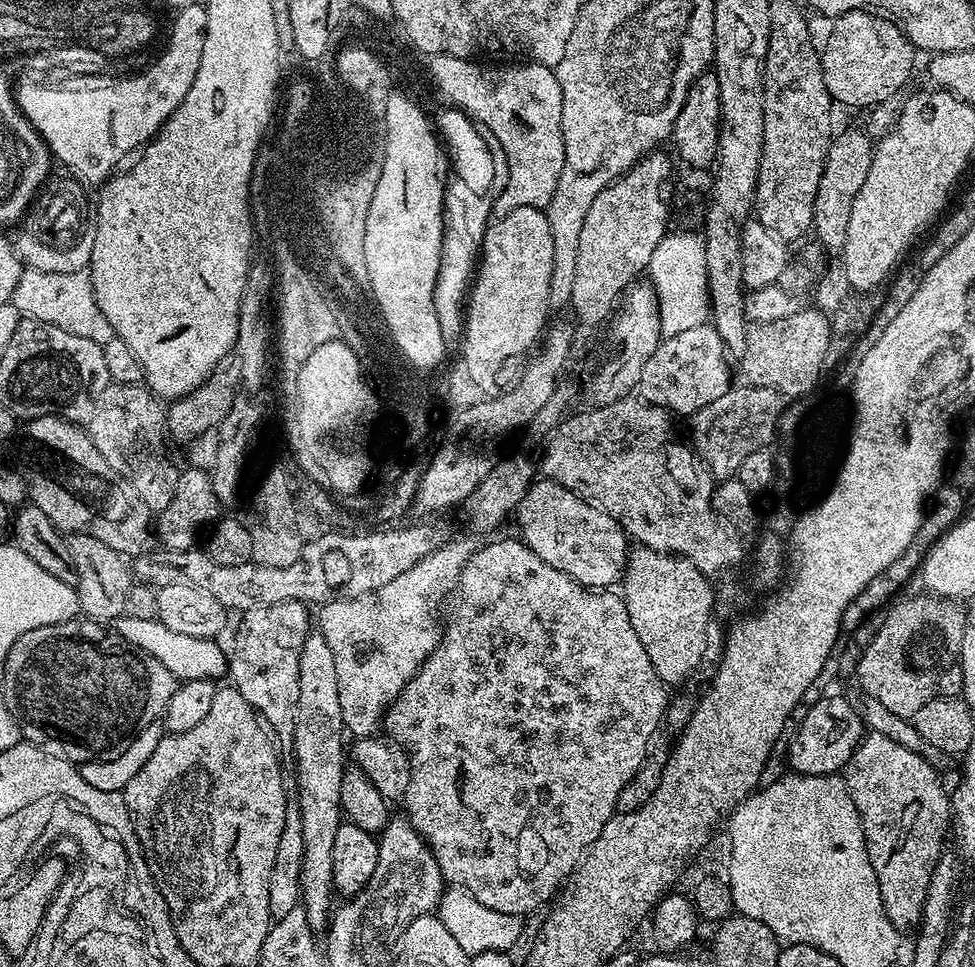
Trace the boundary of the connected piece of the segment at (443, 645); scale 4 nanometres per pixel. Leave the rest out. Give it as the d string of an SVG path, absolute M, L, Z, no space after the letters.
M523 539L516 540L492 540L489 544L484 544L480 549L473 551L468 559L464 561L460 571L454 581L454 593L456 592L456 601L452 604L452 613L448 616L448 625L443 625L442 635L439 637L437 646L429 656L420 665L420 669L415 672L408 684L400 691L399 696L388 705L383 717L382 728L389 732L387 735L399 747L403 748L405 753L410 754L410 771L408 774L408 785L402 797L403 815L408 817L408 821L414 826L414 830L420 835L428 849L434 854L434 858L440 867L440 873L444 875L445 881L449 885L461 888L470 893L477 899L482 906L490 910L500 911L502 914L512 915L514 917L523 917L523 912L535 913L543 905L544 901L550 898L550 889L557 885L561 877L571 876L575 873L582 857L602 834L602 826L606 826L608 819L617 811L616 799L624 792L624 787L632 780L632 775L644 764L644 755L648 752L648 739L656 732L656 727L660 724L660 715L664 712L664 707L668 704L669 689L658 678L654 666L646 655L646 649L642 642L638 642L638 634L634 634L634 626L630 626L630 614L626 610L623 599L619 595L615 596L612 590L597 590L595 588L583 588L574 578L562 574L562 570L554 570L550 562L542 562L534 550L530 550Z

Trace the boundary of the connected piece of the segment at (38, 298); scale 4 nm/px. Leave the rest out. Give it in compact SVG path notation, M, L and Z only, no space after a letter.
M25 267L18 278L18 286L14 286L10 302L19 310L21 317L58 326L70 334L90 338L99 345L111 340L114 335L110 322L100 312L87 271L54 274Z

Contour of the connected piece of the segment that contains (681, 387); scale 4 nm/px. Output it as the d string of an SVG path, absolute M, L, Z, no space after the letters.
M711 322L690 326L680 334L663 337L654 354L646 358L638 385L639 395L647 403L656 404L659 408L691 414L698 408L721 400L728 392L728 363L730 360L722 338Z

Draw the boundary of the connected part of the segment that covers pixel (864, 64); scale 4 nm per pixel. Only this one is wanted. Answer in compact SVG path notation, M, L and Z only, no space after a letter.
M869 11L847 12L835 17L831 21L832 29L828 32L828 41L822 44L820 61L826 78L826 86L833 101L837 105L845 104L848 108L872 108L883 100L888 100L912 76L912 55L914 49L911 44L902 42L896 46L888 37L884 36Z

